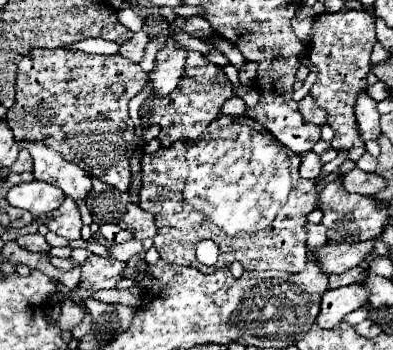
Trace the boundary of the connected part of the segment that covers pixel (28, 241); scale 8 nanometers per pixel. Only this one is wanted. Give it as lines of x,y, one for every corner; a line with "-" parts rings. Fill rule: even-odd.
31,233
31,235
19,237
17,243
19,243
19,247
29,249
29,251
49,251
49,243
45,241
45,237
41,233

